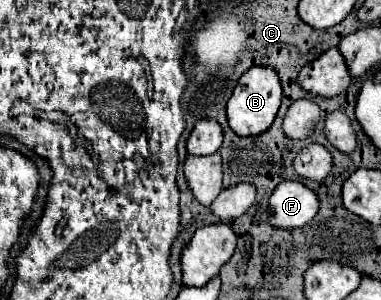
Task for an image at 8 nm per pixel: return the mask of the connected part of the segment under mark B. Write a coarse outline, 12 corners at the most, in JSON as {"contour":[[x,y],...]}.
{"contour":[[251,67],[227,101],[241,137],[267,131],[281,105],[271,67]]}

